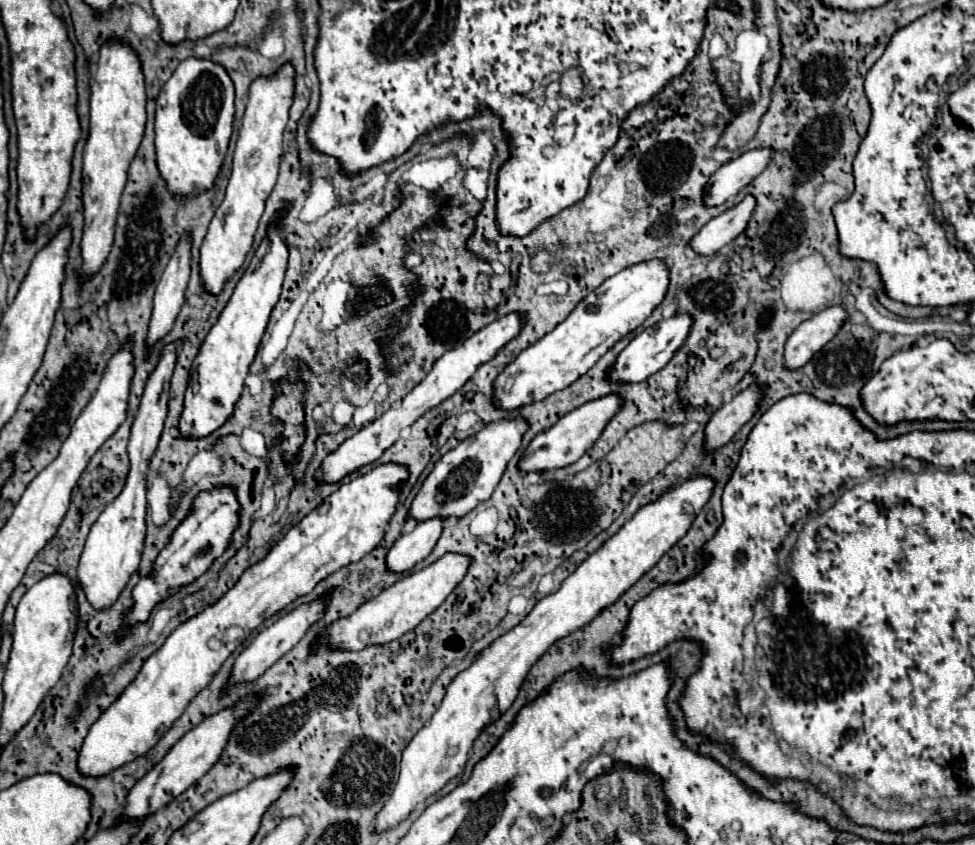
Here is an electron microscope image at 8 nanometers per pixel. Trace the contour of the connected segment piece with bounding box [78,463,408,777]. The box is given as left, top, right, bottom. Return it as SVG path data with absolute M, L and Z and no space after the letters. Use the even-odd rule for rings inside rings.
M386 463L344 483L320 507L296 523L262 561L248 567L222 599L178 625L164 645L146 659L124 693L90 727L78 753L78 773L84 777L104 777L154 747L162 737L160 729L166 733L172 727L192 697L212 681L220 665L264 619L310 593L334 571L360 561L380 543L384 525L396 509L400 483L406 479L406 467ZM232 627L240 627L240 635L230 637L228 631Z

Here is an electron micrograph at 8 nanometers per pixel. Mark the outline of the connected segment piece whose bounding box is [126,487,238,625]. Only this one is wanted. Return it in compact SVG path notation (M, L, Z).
M218 487L210 493L200 493L194 499L194 511L176 527L170 537L170 543L160 551L156 559L154 573L150 577L142 577L140 583L134 587L134 607L126 615L126 625L134 625L138 621L146 621L150 611L156 603L164 597L172 595L180 585L194 581L198 575L206 573L212 561L222 555L226 549L232 531L238 527L238 501L234 491L228 487Z

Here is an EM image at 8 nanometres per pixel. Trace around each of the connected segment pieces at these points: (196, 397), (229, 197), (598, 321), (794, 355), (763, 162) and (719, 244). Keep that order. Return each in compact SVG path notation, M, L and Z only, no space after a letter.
M268 227L268 237L256 249L250 267L238 281L228 305L206 335L200 353L192 363L192 377L184 397L184 411L180 415L180 435L184 439L208 437L232 417L244 389L244 379L264 335L270 311L278 303L286 263L288 249L284 247L276 227Z
M284 65L274 77L260 77L250 87L250 97L234 149L232 175L226 187L226 197L216 209L208 233L200 247L200 279L204 291L218 297L224 283L242 267L246 253L252 249L258 221L264 213L264 203L272 193L278 177L282 155L282 131L288 121L288 109L294 97L294 69Z
M658 259L632 265L606 279L550 333L524 349L494 381L494 405L502 411L514 411L524 405L546 399L548 395L570 387L582 377L616 341L640 327L660 305L668 287L668 267Z
M828 307L808 321L804 321L786 341L784 349L784 367L796 371L804 367L814 353L818 353L844 325L846 311L844 307Z
M754 149L724 163L710 177L710 183L702 195L702 203L706 207L716 207L726 203L730 197L738 195L738 191L744 189L768 165L768 159L768 149Z
M748 195L742 203L736 207L724 211L722 215L710 219L690 241L688 247L696 255L714 255L720 249L724 249L728 243L732 243L748 225L748 219L754 211L756 201L752 195Z

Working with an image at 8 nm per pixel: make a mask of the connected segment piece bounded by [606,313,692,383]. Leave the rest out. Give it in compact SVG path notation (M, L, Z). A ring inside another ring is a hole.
M678 313L670 319L664 319L648 329L644 329L642 333L638 333L624 349L622 353L616 357L614 365L606 371L606 377L612 381L612 383L640 383L640 381L646 381L650 375L654 375L656 371L660 371L670 359L672 355L680 349L680 345L684 343L688 331L690 331L690 325L692 325L692 319L690 315L684 315L684 313Z

